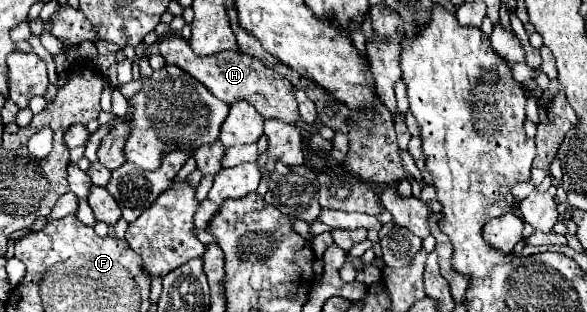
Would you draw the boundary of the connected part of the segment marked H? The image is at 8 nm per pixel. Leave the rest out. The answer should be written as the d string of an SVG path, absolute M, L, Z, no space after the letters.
M168 33L168 35L160 37L158 51L166 59L168 65L176 65L176 67L184 69L188 75L192 75L196 81L206 85L218 99L226 101L228 105L232 105L236 99L244 97L256 107L256 111L264 119L274 117L274 119L286 121L286 123L294 123L298 119L298 107L296 107L296 99L292 93L290 81L280 77L276 71L268 69L256 57L250 57L240 51L222 51L220 57L214 57L214 55L198 57L190 49L190 43L178 33Z

